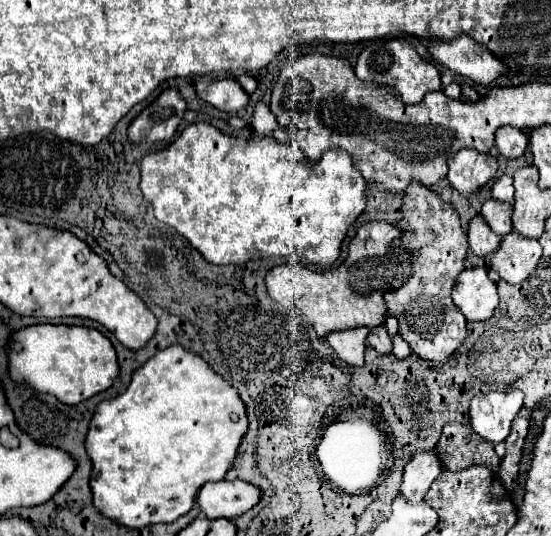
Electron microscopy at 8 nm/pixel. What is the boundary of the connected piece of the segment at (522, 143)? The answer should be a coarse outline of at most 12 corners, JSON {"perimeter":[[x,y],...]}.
{"perimeter":[[499,127],[495,145],[507,159],[527,149],[527,135],[517,127]]}

